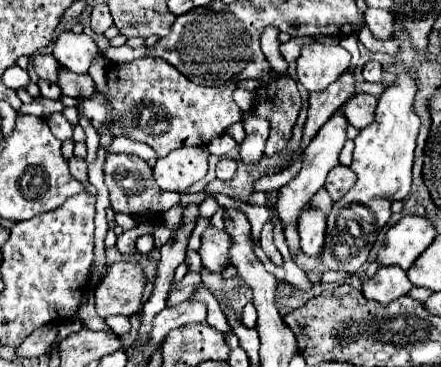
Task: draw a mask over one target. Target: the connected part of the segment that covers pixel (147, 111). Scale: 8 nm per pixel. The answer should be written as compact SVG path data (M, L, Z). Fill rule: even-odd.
M143 58L133 64L115 62L105 68L105 78L109 92L79 98L79 114L83 114L99 134L103 128L109 128L113 136L145 142L157 150L159 158L181 146L207 146L215 136L223 134L229 124L241 122L241 108L231 98L235 84L193 84L165 60Z

